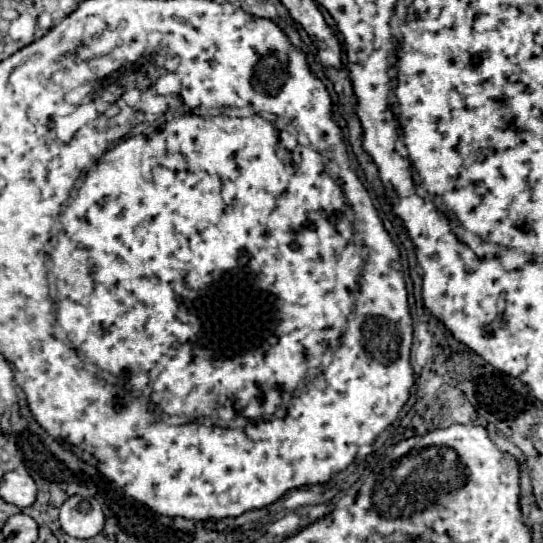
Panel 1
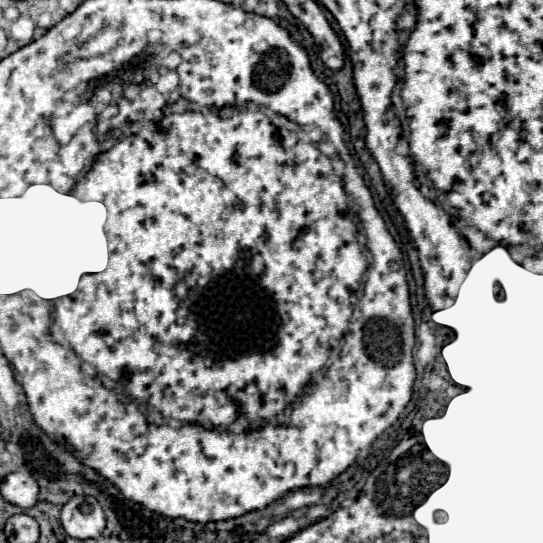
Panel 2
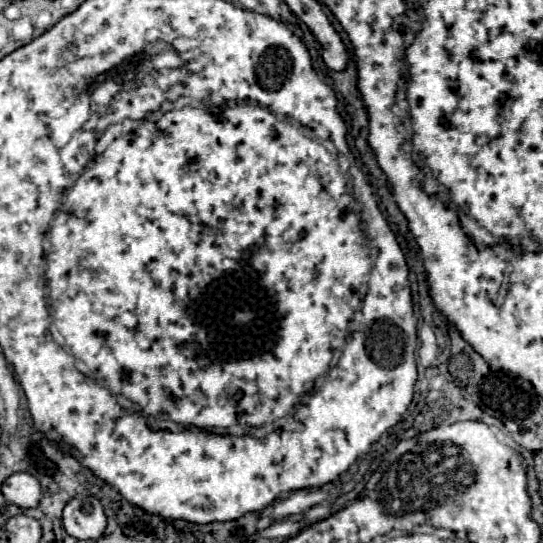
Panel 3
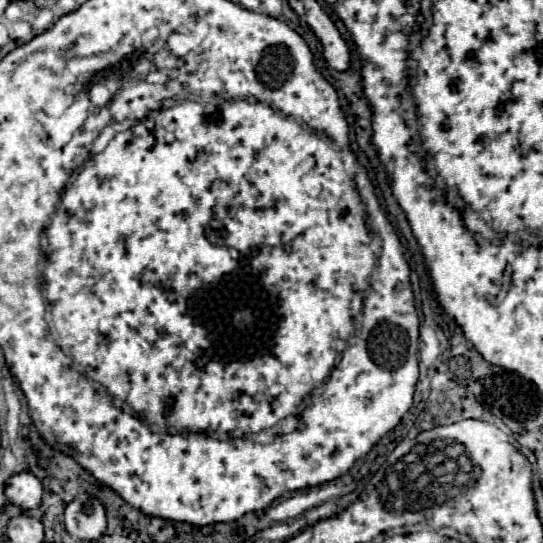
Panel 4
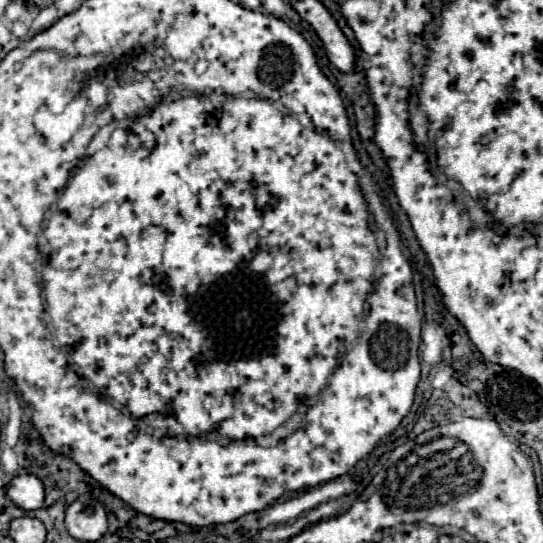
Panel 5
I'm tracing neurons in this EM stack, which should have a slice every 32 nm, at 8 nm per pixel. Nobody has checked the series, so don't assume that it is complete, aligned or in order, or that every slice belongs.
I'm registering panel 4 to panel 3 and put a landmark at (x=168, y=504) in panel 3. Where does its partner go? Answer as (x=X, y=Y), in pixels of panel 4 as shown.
(x=168, y=504)

